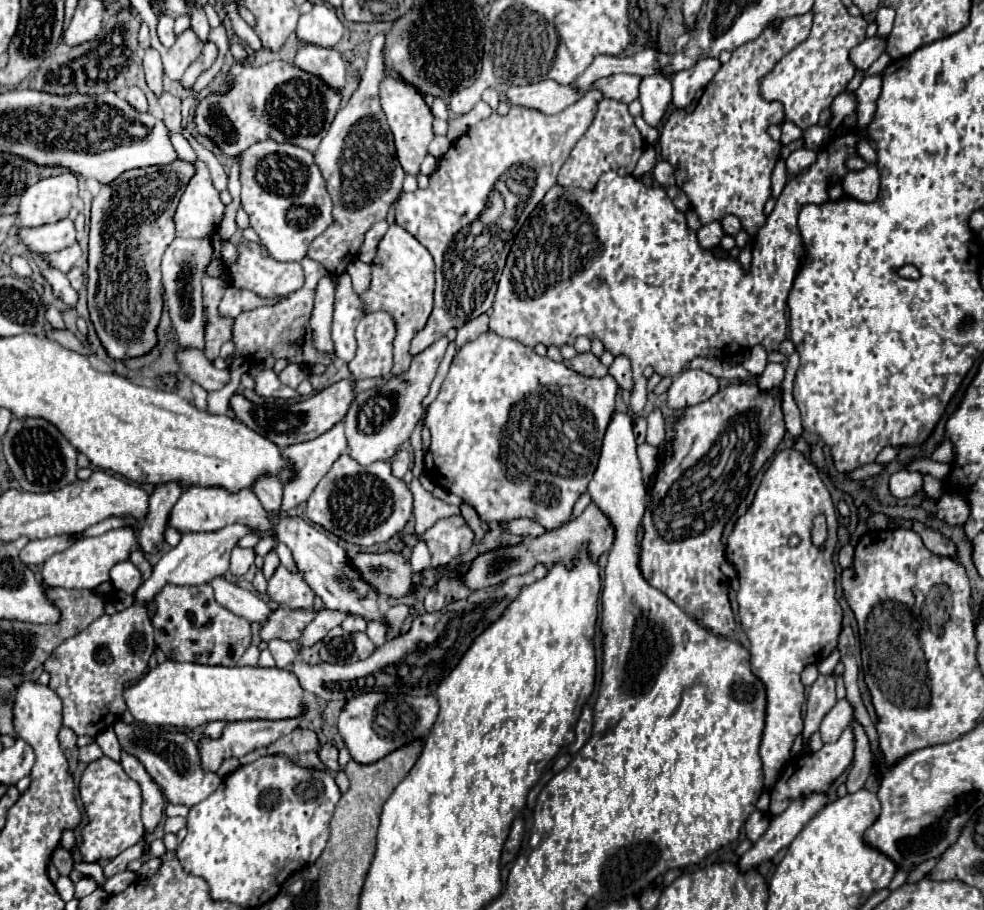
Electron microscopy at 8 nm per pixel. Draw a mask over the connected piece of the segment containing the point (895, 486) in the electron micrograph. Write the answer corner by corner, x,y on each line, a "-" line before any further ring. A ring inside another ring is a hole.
900,470
896,474
892,474
890,478
890,492
896,498
908,498
914,496
922,490
924,486
924,474
922,472
908,472
908,470

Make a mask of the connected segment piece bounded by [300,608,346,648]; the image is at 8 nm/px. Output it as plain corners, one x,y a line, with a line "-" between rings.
318,610
316,612
316,618
304,628
302,632
302,638
300,638
300,646
302,648
310,648
314,646
316,642
320,642
332,628
340,626
342,620
346,618
346,614
338,612
338,610

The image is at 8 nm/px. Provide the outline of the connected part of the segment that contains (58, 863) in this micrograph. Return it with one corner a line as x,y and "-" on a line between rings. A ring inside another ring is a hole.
62,846
54,850
54,854
52,854
52,864
58,868
58,872
60,872
62,876
68,876
68,874
72,872
72,858
70,858
70,854
68,854

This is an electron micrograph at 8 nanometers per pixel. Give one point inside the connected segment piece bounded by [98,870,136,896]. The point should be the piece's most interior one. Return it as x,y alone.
115,885

